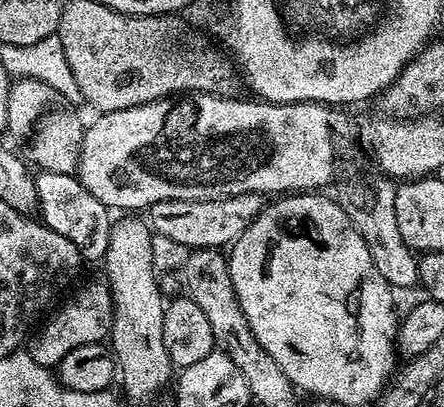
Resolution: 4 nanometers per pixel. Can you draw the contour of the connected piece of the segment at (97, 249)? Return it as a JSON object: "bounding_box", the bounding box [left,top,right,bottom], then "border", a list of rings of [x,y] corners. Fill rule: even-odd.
{"bounding_box":[35,171,112,264],"border":[[[43,171],[37,176],[35,183],[39,191],[40,217],[45,226],[60,233],[60,237],[72,241],[87,264],[101,264],[106,257],[112,226],[111,212],[107,207],[96,197],[92,197],[82,180],[74,175]]]}

